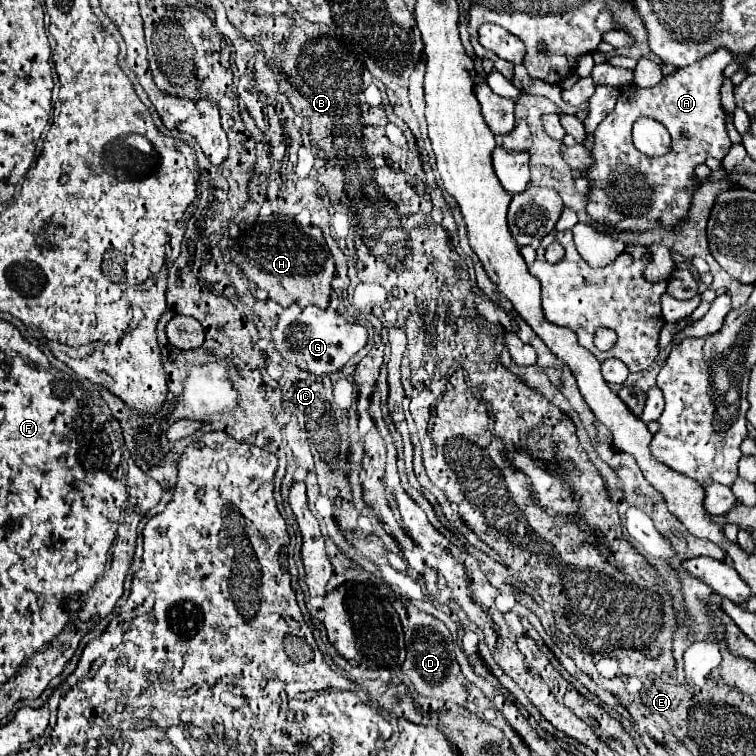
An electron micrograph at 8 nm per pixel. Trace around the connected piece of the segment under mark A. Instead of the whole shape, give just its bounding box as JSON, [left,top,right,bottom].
[586,49,732,233]

